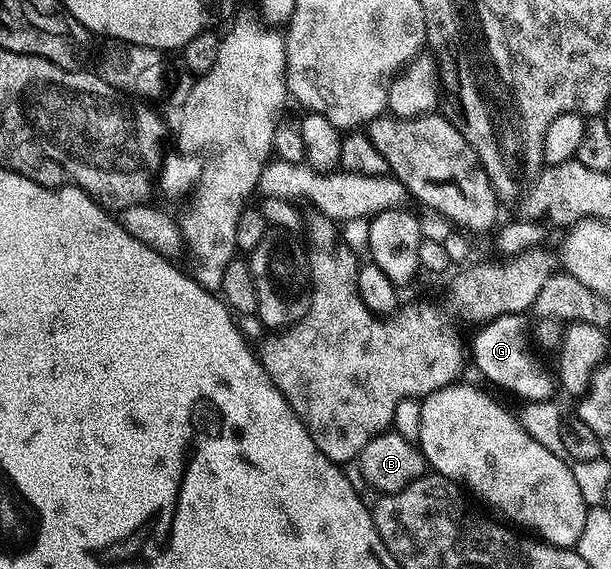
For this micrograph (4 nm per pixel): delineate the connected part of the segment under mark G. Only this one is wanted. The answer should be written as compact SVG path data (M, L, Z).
M511 313L508 317L497 317L494 321L486 322L483 329L475 337L469 353L475 356L475 365L483 377L488 377L495 385L508 389L511 393L523 397L524 402L546 401L557 389L556 382L547 374L547 369L535 358L531 350L531 341L527 338L526 316Z

